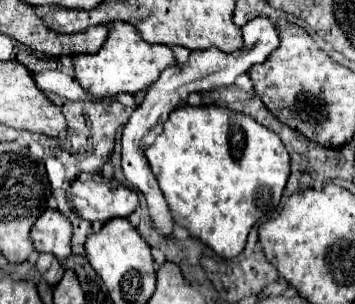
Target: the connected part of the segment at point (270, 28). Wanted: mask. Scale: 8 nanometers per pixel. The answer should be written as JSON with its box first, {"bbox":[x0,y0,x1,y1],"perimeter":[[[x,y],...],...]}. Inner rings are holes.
{"bbox":[122,18,278,238],"perimeter":[[[254,18],[250,20],[244,28],[242,28],[242,48],[238,48],[236,52],[224,54],[218,48],[206,48],[206,50],[194,50],[190,52],[190,58],[186,64],[176,64],[166,68],[160,78],[150,86],[144,102],[134,110],[132,118],[128,120],[128,124],[122,130],[122,170],[126,180],[144,194],[148,210],[150,210],[150,218],[152,218],[152,226],[160,236],[170,238],[174,232],[174,222],[172,216],[168,212],[168,204],[166,198],[150,170],[150,164],[144,156],[144,150],[148,144],[152,144],[164,130],[164,122],[168,120],[168,114],[178,106],[178,98],[186,98],[192,92],[206,92],[210,88],[226,88],[230,84],[234,84],[234,80],[240,74],[246,74],[246,70],[254,64],[261,64],[270,56],[272,50],[278,48],[278,32],[276,32],[276,24],[270,18]]]}

